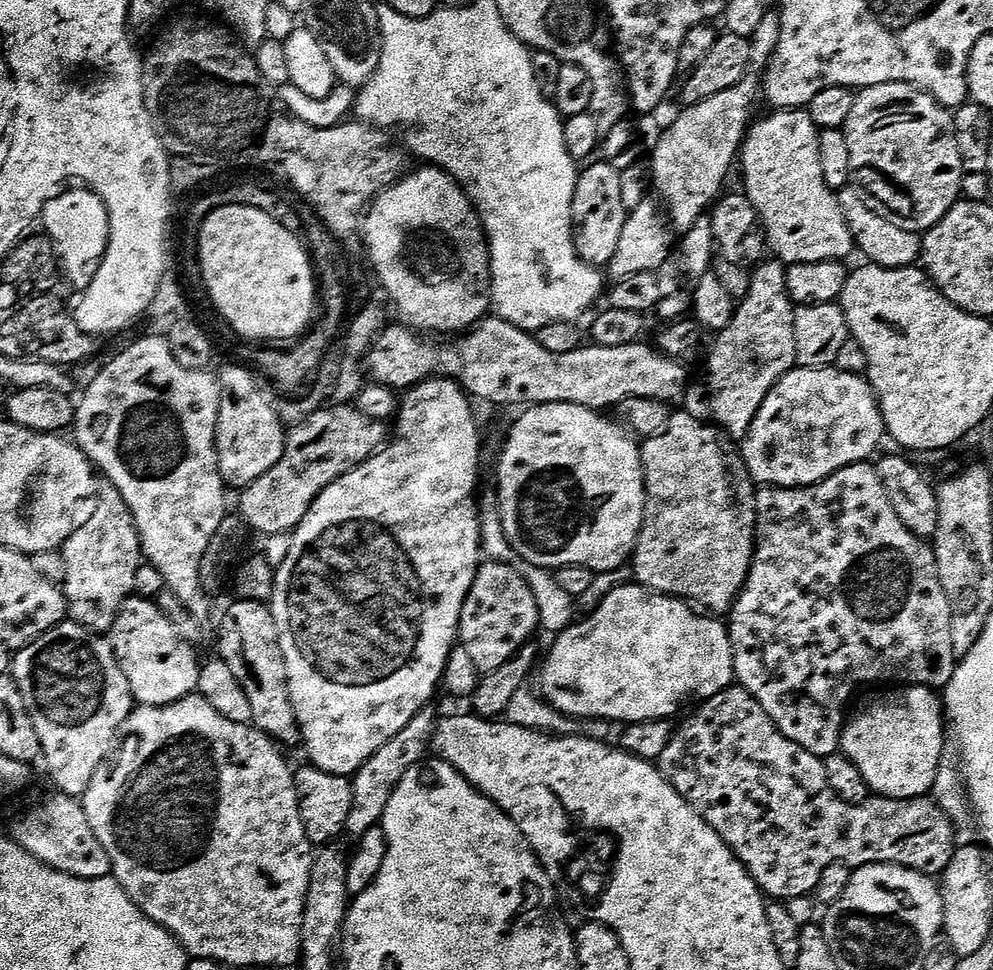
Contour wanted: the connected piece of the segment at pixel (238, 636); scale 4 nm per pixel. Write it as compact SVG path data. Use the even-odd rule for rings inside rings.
M237 599L235 603L225 614L224 625L220 628L219 659L228 664L245 690L253 710L252 724L281 745L299 745L302 735L288 685L288 663L284 660L284 648L280 644L281 625L276 625L267 603L242 599Z

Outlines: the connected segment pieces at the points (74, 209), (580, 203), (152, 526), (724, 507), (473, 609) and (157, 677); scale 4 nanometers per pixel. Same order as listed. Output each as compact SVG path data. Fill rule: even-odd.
M73 188L68 192L61 191L57 196L48 200L44 207L42 225L45 233L54 232L58 238L68 264L70 272L82 292L93 285L101 262L104 260L105 250L110 246L111 220L108 207L99 195L88 188Z
M592 162L588 168L579 173L574 190L574 206L572 207L572 231L576 237L576 249L587 264L593 266L611 265L614 254L618 254L618 242L622 239L622 230L626 230L626 222L630 209L624 201L626 183L622 172L612 163Z
M144 334L141 340L133 342L129 348L124 348L92 381L88 384L88 389L84 392L84 397L79 397L76 405L76 422L74 425L75 443L79 444L80 449L88 456L93 465L113 484L115 491L123 497L128 509L132 511L132 516L136 519L136 529L140 532L140 547L143 555L150 563L156 567L158 575L164 579L163 587L167 591L175 594L194 614L194 618L201 626L208 626L212 620L212 604L209 593L204 590L204 583L200 577L200 567L204 561L204 556L208 552L210 542L214 534L218 534L218 526L222 526L224 517L229 515L228 496L224 478L220 473L218 454L216 453L216 427L220 417L220 382L211 371L188 370L174 358L174 350L171 349L171 342L166 336L151 336Z
M680 410L673 415L665 432L647 437L640 449L640 457L644 462L644 485L648 490L648 507L644 509L640 543L630 557L630 569L636 575L633 576L635 583L649 588L651 592L691 602L712 614L731 613L736 601L740 599L740 592L752 572L758 539L758 488L744 465L743 455L737 445L735 448L731 443L735 444L716 425Z
M484 560L462 608L458 633L459 643L469 652L474 666L478 666L482 674L506 666L533 639L532 635L540 627L538 602L526 578L514 566Z
M129 598L124 604L120 617L113 626L110 639L116 650L116 657L126 674L126 678L132 687L132 698L137 705L146 708L161 708L167 704L178 704L182 700L189 699L199 689L201 661L196 661L197 649L187 644L170 626L170 622L162 614L159 603L148 600L136 600Z

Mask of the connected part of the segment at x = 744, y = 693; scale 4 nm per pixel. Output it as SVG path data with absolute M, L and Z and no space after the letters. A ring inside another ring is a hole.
M739 686L727 688L724 692L719 692L717 696L711 696L708 700L703 701L699 707L700 709L685 722L684 726L681 729L679 727L673 733L672 740L658 759L660 773L670 782L670 786L674 786L674 790L678 790L678 794L682 794L682 798L686 798L688 805L724 839L730 851L744 863L745 870L756 880L757 886L760 887L765 897L776 902L811 897L820 881L820 872L835 864L846 864L853 870L867 864L897 864L915 872L921 872L924 876L943 877L946 866L950 866L956 853L958 833L947 812L944 811L944 807L937 804L935 799L919 796L913 800L895 800L889 796L873 795L872 799L864 804L842 802L842 798L838 798L838 794L834 794L834 786L830 786L826 774L822 771L821 757L810 754L802 746L790 742L790 738L786 738L778 730L778 726L770 718L770 714L766 714L766 710L760 705L758 698L751 696L745 688Z

